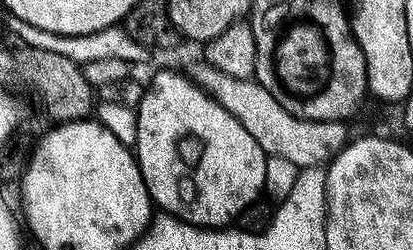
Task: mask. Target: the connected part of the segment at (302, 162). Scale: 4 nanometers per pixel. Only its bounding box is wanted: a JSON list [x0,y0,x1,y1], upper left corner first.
[189,63,349,170]

